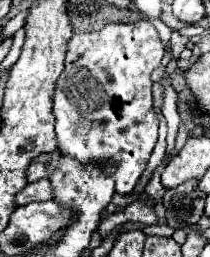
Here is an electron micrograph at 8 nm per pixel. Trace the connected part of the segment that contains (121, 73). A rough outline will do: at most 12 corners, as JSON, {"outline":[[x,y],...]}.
{"outline":[[150,20],[76,34],[58,148],[118,160],[130,194],[158,140]]}

